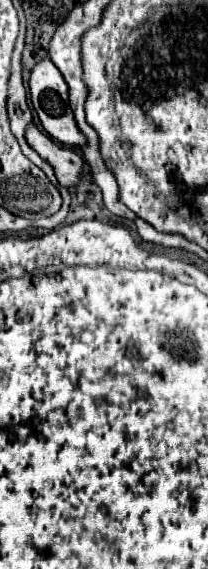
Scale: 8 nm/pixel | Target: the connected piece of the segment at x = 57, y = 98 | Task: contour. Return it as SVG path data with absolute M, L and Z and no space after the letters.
M43 59L39 61L33 69L31 69L31 75L29 75L29 91L31 91L31 103L41 119L41 125L43 129L59 143L65 143L65 145L83 145L85 137L83 133L79 133L77 129L77 123L75 123L75 117L73 117L73 111L69 107L69 95L67 95L67 83L63 79L63 75L59 73L59 69L53 65L51 59Z

